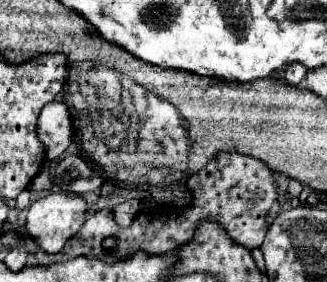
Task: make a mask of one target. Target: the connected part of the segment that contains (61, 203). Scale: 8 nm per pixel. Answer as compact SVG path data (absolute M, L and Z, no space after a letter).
M49 193L47 197L31 203L25 229L27 229L27 235L31 235L45 251L57 253L69 237L77 235L77 231L81 229L85 219L87 219L87 201L81 195Z

